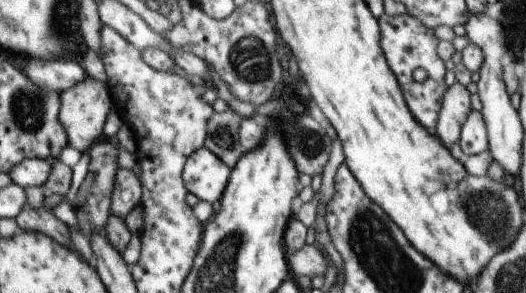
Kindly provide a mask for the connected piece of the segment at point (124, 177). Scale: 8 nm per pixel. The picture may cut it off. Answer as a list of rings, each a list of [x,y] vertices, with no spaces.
[[[119,169],[114,178],[114,187],[110,198],[110,212],[125,219],[142,199],[142,183],[132,170]]]

